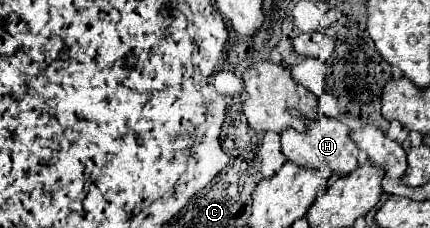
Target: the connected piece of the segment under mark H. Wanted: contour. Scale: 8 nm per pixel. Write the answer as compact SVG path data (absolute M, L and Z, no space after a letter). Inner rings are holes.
M317 116L311 122L307 122L307 132L295 132L295 130L283 130L281 134L283 154L287 160L299 164L299 166L315 166L315 168L331 168L335 176L343 176L357 168L357 154L359 148L349 136L347 124L343 124L337 118L331 116Z

